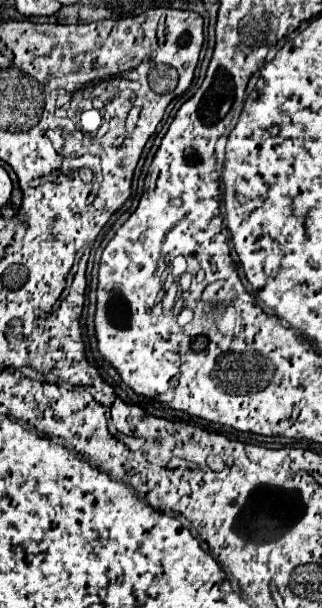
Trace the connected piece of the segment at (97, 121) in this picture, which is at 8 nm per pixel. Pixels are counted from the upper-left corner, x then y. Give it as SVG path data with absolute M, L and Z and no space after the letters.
M105 108L103 109L90 109L85 114L85 128L86 131L90 134L94 134L100 126L105 126L106 123L103 119L103 111L105 111Z

